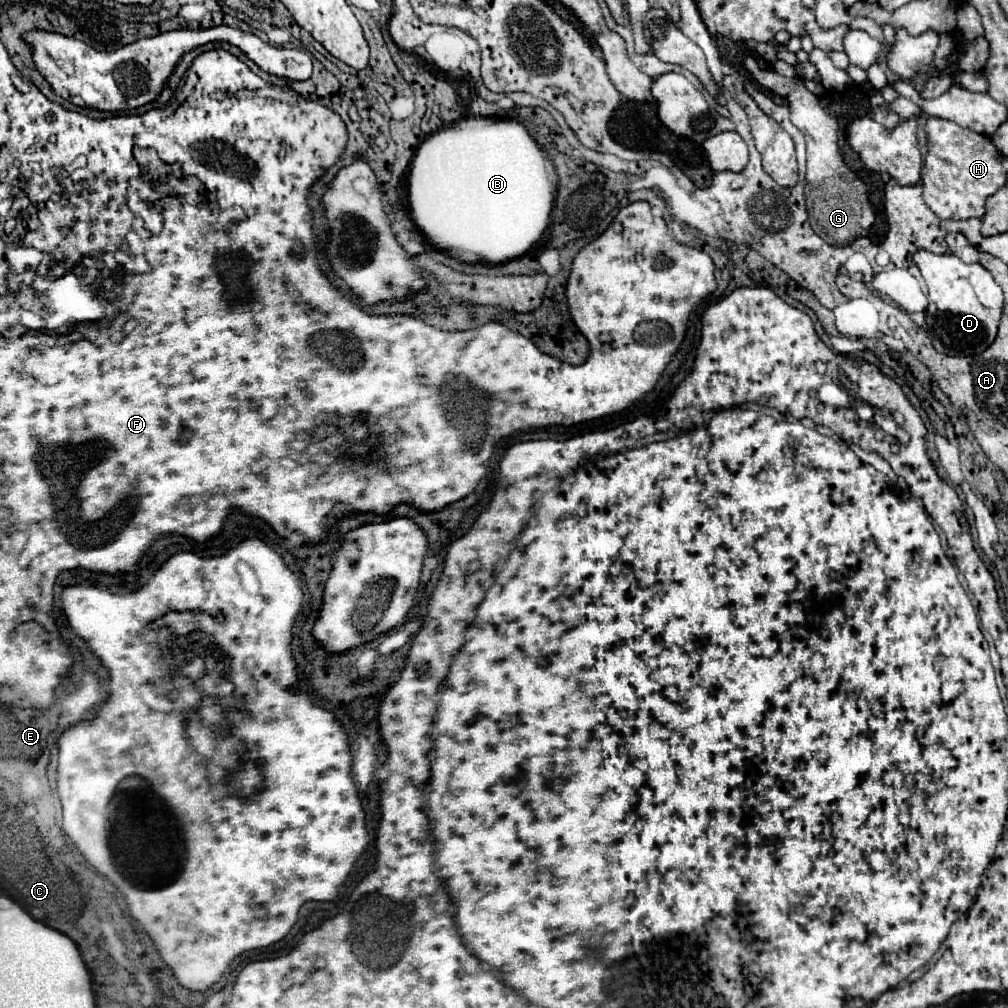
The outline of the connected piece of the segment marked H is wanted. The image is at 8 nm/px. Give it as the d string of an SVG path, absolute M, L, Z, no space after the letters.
M929 118L925 130L929 140L929 154L921 170L921 182L927 206L939 218L951 220L983 218L987 198L1007 182L999 150L993 146L989 136L977 134L969 128L961 128L951 120Z

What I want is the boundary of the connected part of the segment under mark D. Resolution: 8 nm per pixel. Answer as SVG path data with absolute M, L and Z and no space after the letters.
M919 250L913 256L927 288L929 308L925 312L933 346L949 356L977 356L997 338L997 326L1003 310L1003 290L991 272L981 264L965 264L953 254L933 254Z

